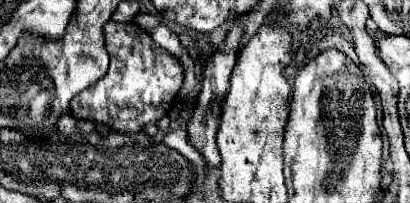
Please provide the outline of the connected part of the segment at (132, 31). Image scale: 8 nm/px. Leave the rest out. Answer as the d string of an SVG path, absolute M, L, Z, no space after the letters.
M110 20L104 30L110 54L108 74L72 98L72 116L104 124L114 132L140 132L148 122L160 120L172 108L184 80L182 64L168 50L156 46L136 22L118 24Z

